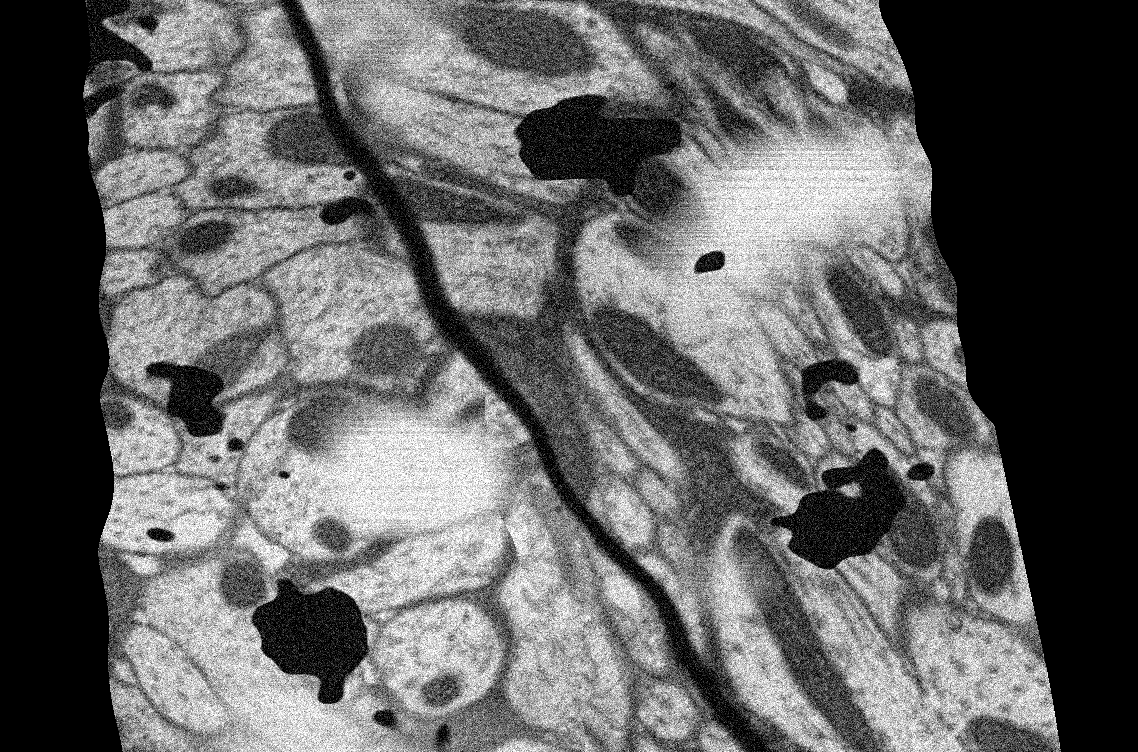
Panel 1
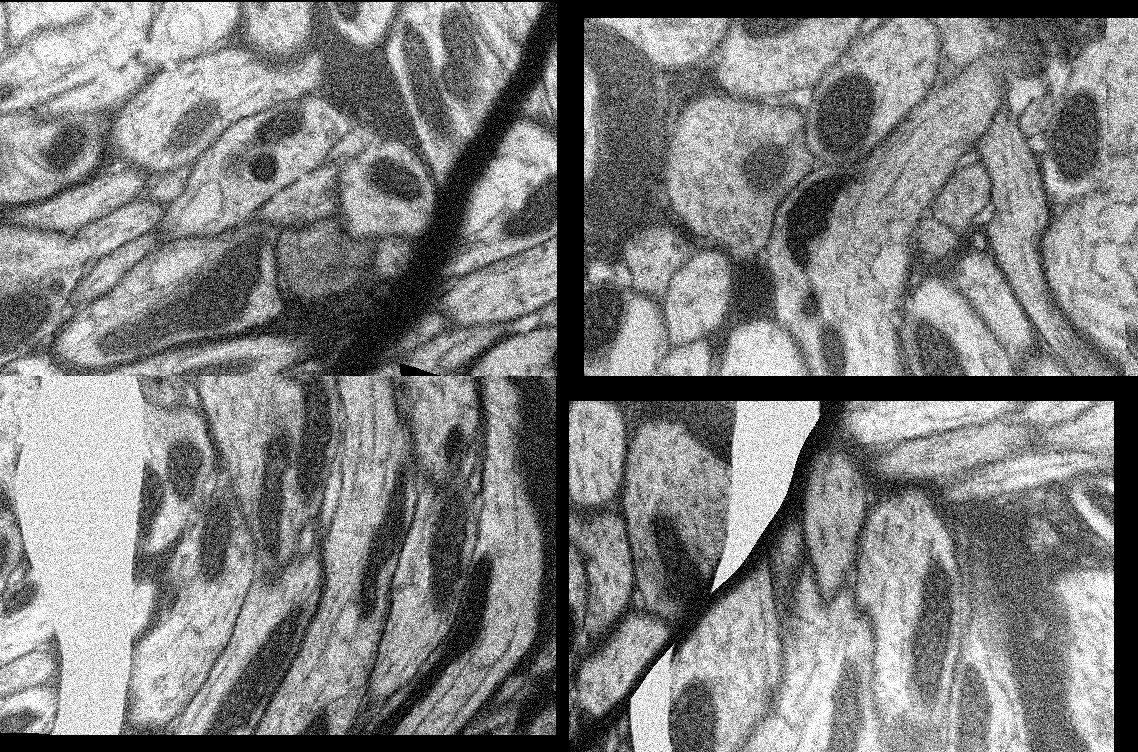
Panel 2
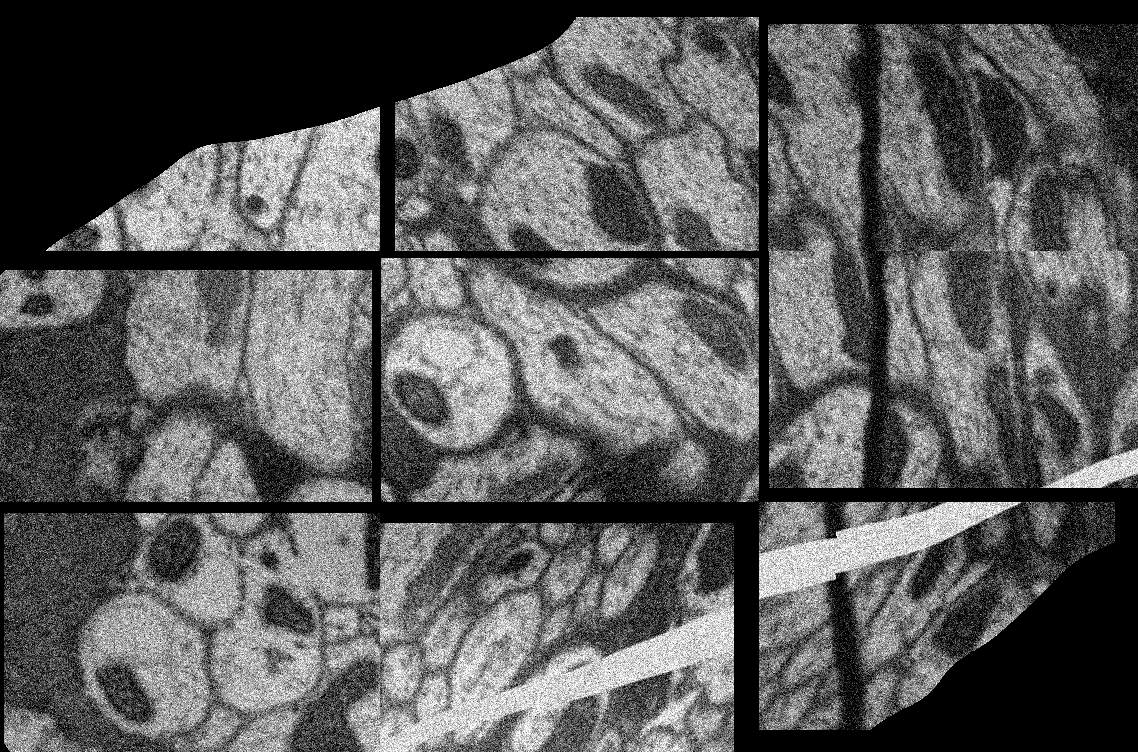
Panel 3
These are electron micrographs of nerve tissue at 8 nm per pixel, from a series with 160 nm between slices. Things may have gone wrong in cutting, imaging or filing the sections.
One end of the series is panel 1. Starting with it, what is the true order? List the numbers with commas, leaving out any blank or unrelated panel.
1, 3, 2

